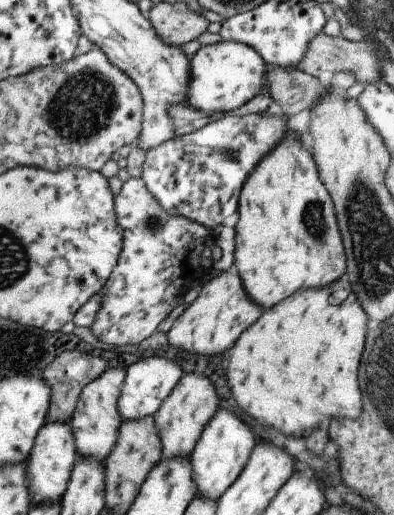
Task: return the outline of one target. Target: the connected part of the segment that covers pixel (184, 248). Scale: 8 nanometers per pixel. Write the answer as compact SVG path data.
M130 178L122 183L119 193L113 198L113 206L116 216L116 221L120 228L122 228L122 245L119 253L118 261L115 266L110 270L110 275L108 279L104 282L102 289L100 289L100 299L99 308L97 309L96 315L94 316L94 321L90 325L91 334L104 343L108 345L128 345L128 343L138 344L142 339L146 339L149 335L152 335L156 331L156 327L160 325L160 321L172 311L176 306L176 298L178 295L182 296L188 290L188 285L198 281L200 277L205 277L205 275L200 275L198 271L204 271L200 265L198 265L198 259L200 259L200 253L204 251L204 245L206 245L206 237L210 234L205 227L198 225L197 223L191 222L186 218L181 218L178 216L170 216L161 210L161 207L156 203L156 200L149 195L147 189L145 188L145 183L142 178Z

